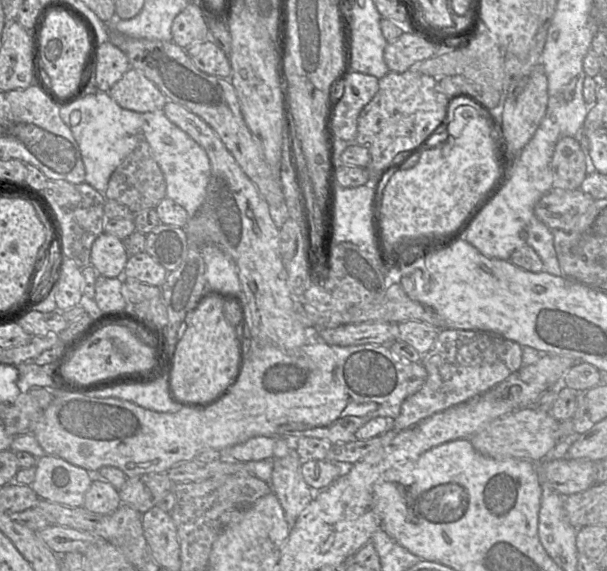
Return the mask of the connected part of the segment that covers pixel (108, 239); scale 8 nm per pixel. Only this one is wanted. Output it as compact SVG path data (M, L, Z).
M104 232L92 244L90 264L98 275L122 278L128 257L122 240Z

